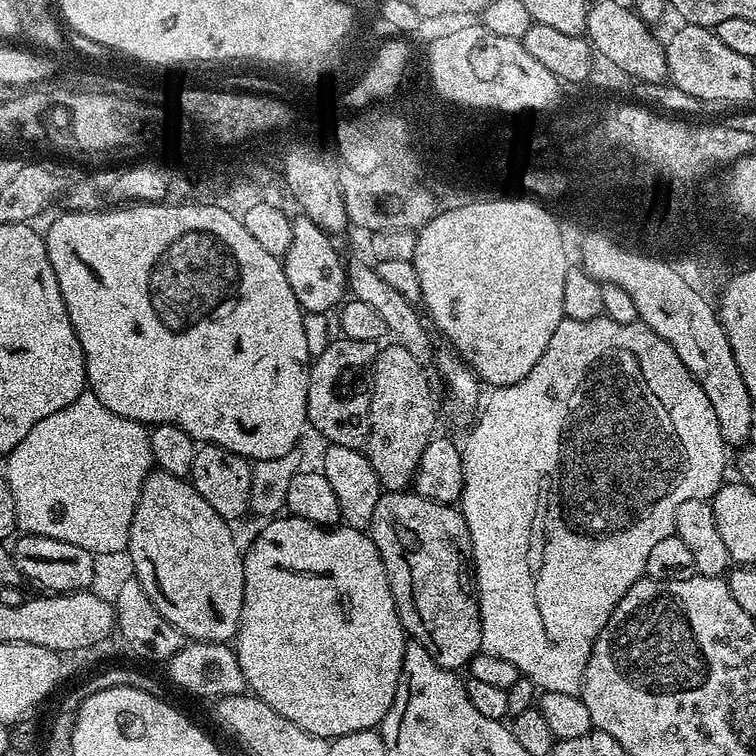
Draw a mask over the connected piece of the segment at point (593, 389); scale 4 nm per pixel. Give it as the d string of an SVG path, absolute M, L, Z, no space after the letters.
M606 315L593 320L565 318L558 322L558 330L554 330L550 337L546 354L538 358L538 366L534 366L526 378L510 386L492 388L489 393L489 396L487 393L483 397L468 441L462 444L464 490L458 505L464 513L468 536L472 540L470 563L474 569L474 591L480 601L482 648L489 656L512 663L521 676L528 676L534 681L537 689L577 695L590 650L602 626L606 626L614 606L622 602L626 590L630 590L630 586L645 575L650 549L662 542L662 538L675 533L678 506L682 506L682 502L690 502L690 498L711 501L714 493L725 483L726 445L718 426L718 414L714 414L714 406L710 406L710 398L706 398L706 390L702 390L690 370L686 370L682 358L678 358L676 351L662 337L642 322L623 324Z

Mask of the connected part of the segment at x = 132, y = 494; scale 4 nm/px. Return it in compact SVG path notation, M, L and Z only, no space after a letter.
M91 390L81 392L70 406L42 418L3 461L2 476L8 481L10 494L14 494L17 529L29 536L74 542L74 546L82 546L82 550L90 550L100 558L111 552L123 553L138 494L154 468L148 433L149 429L136 420L106 410Z

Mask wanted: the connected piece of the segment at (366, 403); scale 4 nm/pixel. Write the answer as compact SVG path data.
M329 339L326 350L311 361L308 369L308 424L316 427L328 444L363 449L368 443L368 423L372 409L372 367L376 365L377 342Z

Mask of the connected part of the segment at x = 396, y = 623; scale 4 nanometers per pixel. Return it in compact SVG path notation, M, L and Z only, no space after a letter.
M287 514L272 518L268 524L252 540L252 545L246 548L244 558L244 593L242 594L242 614L240 628L234 637L234 647L238 666L242 666L244 683L250 689L251 695L258 697L270 710L278 710L282 718L290 718L294 726L302 726L315 736L331 741L342 734L354 734L358 730L375 729L384 721L384 716L394 702L394 694L398 690L398 678L402 670L402 658L406 633L400 624L400 615L396 613L396 603L390 590L388 575L384 569L382 558L367 531L347 526L319 528L316 524L306 522L297 516Z

